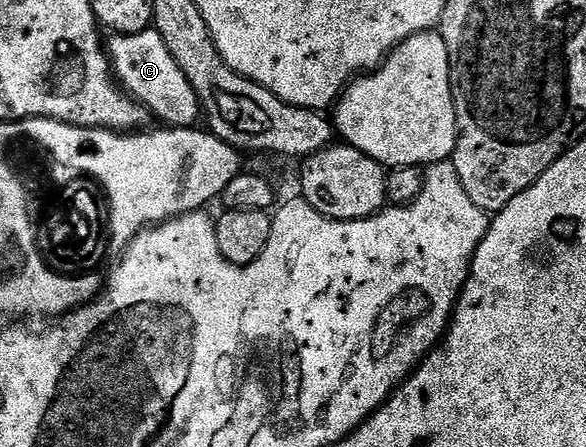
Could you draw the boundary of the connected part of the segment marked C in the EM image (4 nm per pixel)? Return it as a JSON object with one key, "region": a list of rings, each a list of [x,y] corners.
{"region":[[[155,29],[133,35],[113,34],[111,38],[106,43],[108,60],[112,63],[112,74],[123,90],[169,128],[196,127],[201,122],[198,97],[190,81],[186,81],[186,73],[178,69],[178,61],[170,57],[170,49],[166,49]]]}

